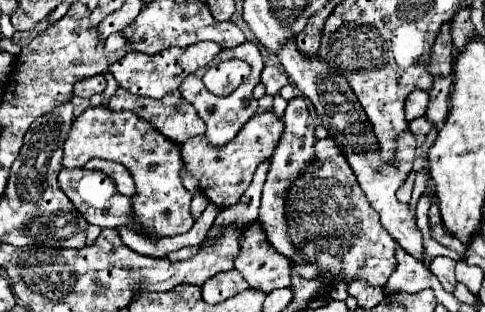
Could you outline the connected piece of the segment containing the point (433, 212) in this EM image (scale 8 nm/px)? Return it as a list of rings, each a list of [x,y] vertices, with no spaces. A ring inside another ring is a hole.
[[[436,202],[430,206],[428,216],[430,216],[430,226],[432,226],[432,238],[434,238],[436,242],[440,242],[442,246],[446,246],[446,248],[450,248],[450,250],[454,250],[454,252],[458,252],[458,254],[462,256],[464,250],[466,250],[466,246],[464,246],[454,234],[450,234],[450,232],[446,230],[446,226],[442,224],[440,210],[438,210],[438,204],[436,204]]]

